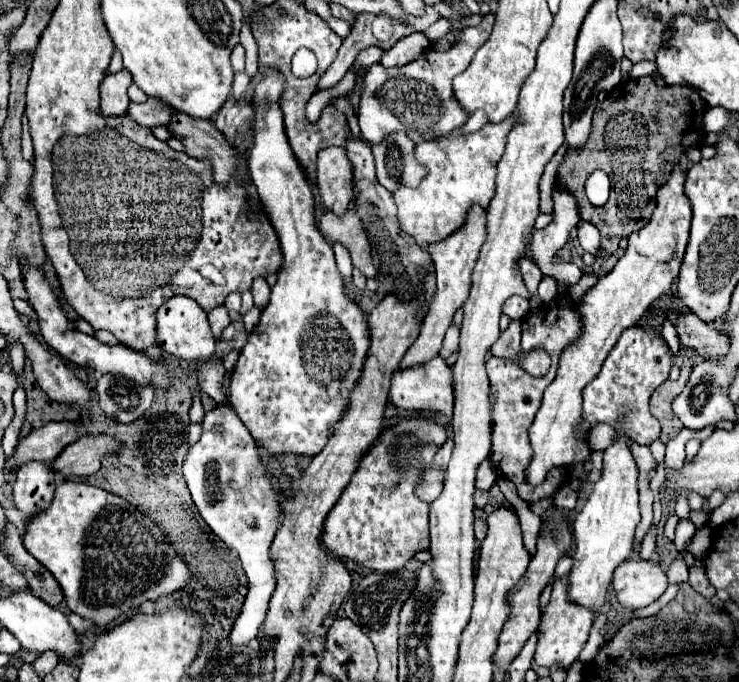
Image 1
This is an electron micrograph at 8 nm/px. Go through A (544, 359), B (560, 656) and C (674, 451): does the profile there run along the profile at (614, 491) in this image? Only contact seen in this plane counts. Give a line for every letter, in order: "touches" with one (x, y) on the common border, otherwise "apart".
A: apart
B: touches (575, 601)
C: apart

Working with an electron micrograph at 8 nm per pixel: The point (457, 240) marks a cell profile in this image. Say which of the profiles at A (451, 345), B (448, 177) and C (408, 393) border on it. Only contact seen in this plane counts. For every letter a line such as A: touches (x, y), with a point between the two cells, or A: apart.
A: touches (443, 338)
B: touches (460, 225)
C: touches (418, 363)

